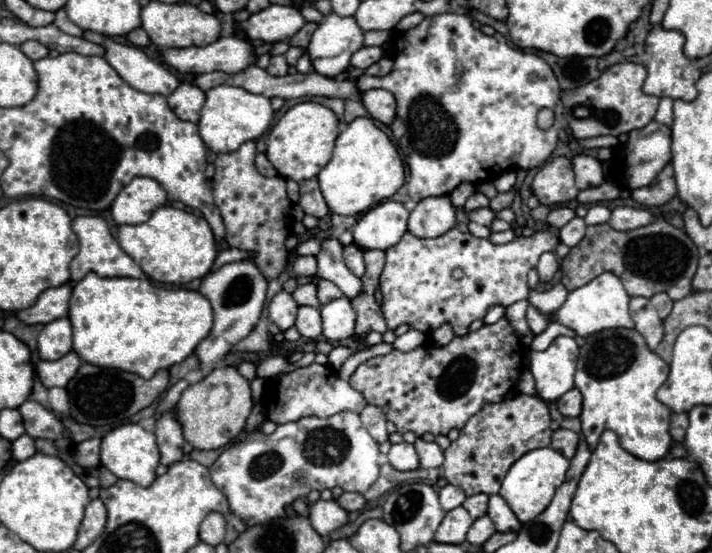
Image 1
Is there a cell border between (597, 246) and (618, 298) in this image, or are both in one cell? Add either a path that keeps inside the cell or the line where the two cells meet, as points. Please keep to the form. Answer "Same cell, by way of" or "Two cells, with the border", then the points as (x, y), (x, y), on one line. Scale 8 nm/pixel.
Two cells, with the border (568, 292), (585, 286), (585, 284), (594, 280), (603, 272), (613, 272), (615, 276), (622, 280), (623, 286), (630, 297)

